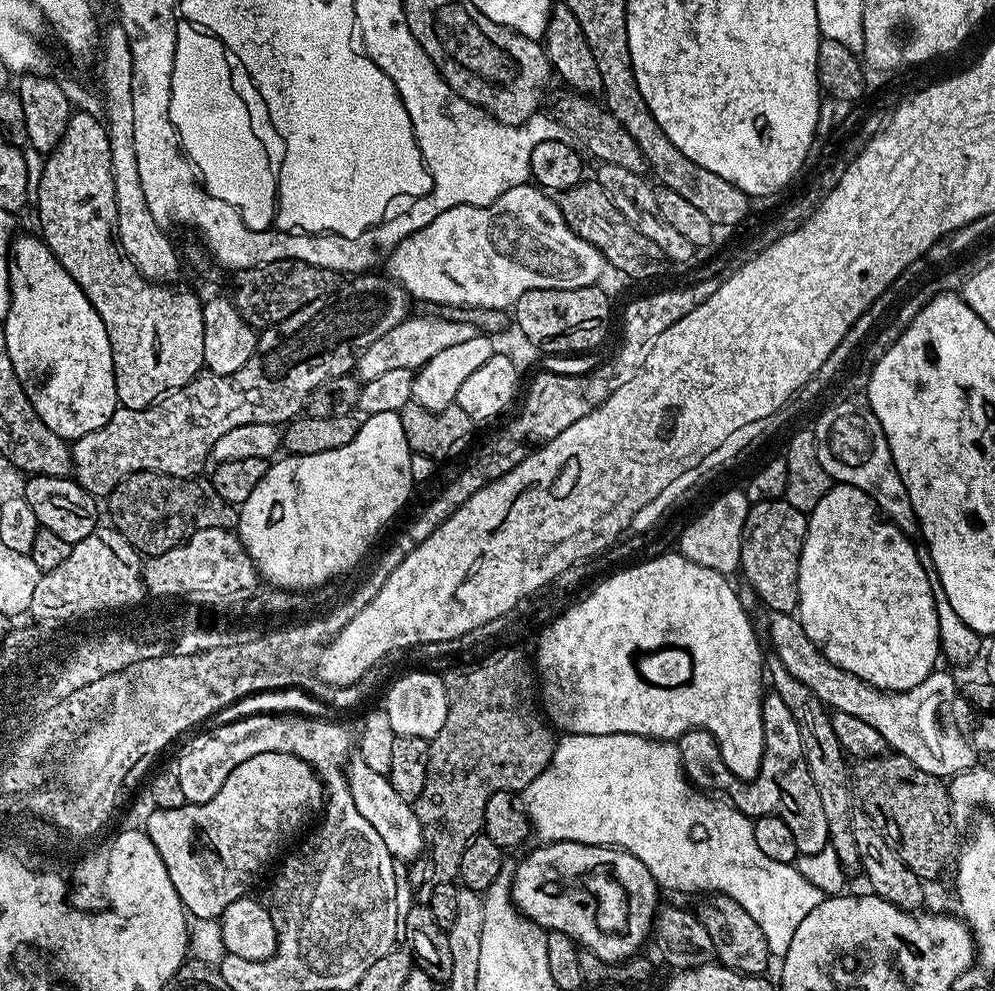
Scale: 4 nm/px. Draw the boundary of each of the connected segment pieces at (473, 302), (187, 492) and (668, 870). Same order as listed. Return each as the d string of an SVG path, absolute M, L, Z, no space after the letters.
M532 182L506 190L506 194L502 194L496 200L489 200L486 206L444 208L442 214L438 214L438 218L434 218L434 222L426 222L426 226L422 226L422 230L410 234L402 242L398 242L398 246L390 253L386 261L387 275L391 276L397 284L401 284L408 291L408 295L413 301L425 300L428 304L440 304L439 306L449 308L503 308L508 310L515 305L518 298L522 298L522 294L526 294L526 290L538 290L539 288L578 290L579 288L590 288L601 283L600 275L604 271L606 271L606 265L601 252L594 246L590 246L590 242L586 242L578 234L574 234L574 230L570 230L570 226L562 218L560 207L556 204L555 199L545 189Z
M135 472L130 474L122 482L118 482L118 486L114 486L114 490L108 493L106 497L108 503L108 512L106 508L106 516L109 516L111 527L116 531L121 532L128 541L136 547L136 551L143 554L145 557L157 556L158 554L166 554L166 550L174 550L178 545L185 544L187 540L194 534L198 534L198 530L210 530L211 528L227 528L235 529L238 524L238 508L237 505L226 502L226 498L221 498L218 495L218 490L214 490L211 479L208 478L178 478L177 476L167 476L165 472Z
M578 734L570 736L561 735L556 742L556 749L542 774L530 782L522 790L522 807L524 813L528 816L528 822L537 841L551 842L554 840L569 840L570 842L582 842L583 844L601 844L603 848L620 848L623 852L634 854L642 866L655 878L657 885L661 889L673 888L676 892L700 892L699 894L723 894L734 898L758 926L762 926L762 934L768 940L768 951L773 957L783 958L786 950L790 946L790 938L794 938L794 930L818 906L823 902L826 896L841 895L844 891L844 879L846 873L838 860L837 852L831 847L826 847L818 854L798 856L795 864L783 864L774 862L774 858L766 858L762 850L758 850L758 842L754 842L754 830L752 829L752 820L743 816L737 808L733 808L727 799L717 798L704 790L697 790L690 783L687 776L684 775L684 767L680 764L680 746L679 743L671 740L650 740L646 736L638 734L602 734L601 736L591 736L590 734Z

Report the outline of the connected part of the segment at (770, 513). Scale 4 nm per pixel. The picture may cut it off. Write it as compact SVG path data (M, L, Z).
M783 498L779 500L758 500L749 507L746 522L742 526L742 546L740 547L739 571L744 572L743 579L756 591L756 599L761 605L765 604L768 612L795 613L798 603L798 566L804 539L808 537L807 515Z

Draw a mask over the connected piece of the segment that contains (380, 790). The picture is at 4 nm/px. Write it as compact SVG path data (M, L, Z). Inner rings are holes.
M359 756L353 757L352 760L350 766L348 765L346 775L358 814L361 814L362 818L365 818L366 822L370 823L370 826L373 826L374 830L381 835L382 842L385 843L395 861L416 860L424 848L424 839L415 807L409 801L399 797L387 776L375 773L366 762L362 762Z

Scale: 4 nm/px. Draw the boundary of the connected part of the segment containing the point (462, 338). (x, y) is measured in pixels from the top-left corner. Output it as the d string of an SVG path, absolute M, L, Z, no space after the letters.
M443 314L436 316L409 315L394 330L382 334L378 342L374 342L369 348L360 353L354 369L355 375L361 381L370 378L378 378L378 374L387 374L390 370L419 370L434 358L434 354L446 350L449 346L459 346L461 342L470 342L477 339L476 327L470 322L458 322L447 320Z

